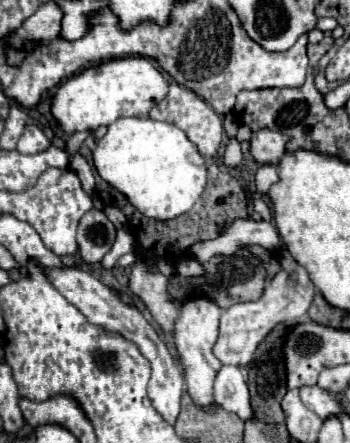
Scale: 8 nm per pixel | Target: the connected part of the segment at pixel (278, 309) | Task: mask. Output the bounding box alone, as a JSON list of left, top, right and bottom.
[214,250,314,366]

